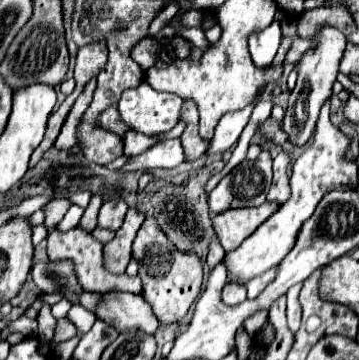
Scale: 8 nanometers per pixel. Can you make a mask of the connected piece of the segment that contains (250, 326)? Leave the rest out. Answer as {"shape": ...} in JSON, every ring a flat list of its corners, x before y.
{"shape":[[259,311,257,313,254,313,249,317,245,323,244,327,249,335,252,337,256,335,261,328,265,325,265,323,268,321,268,311]]}

